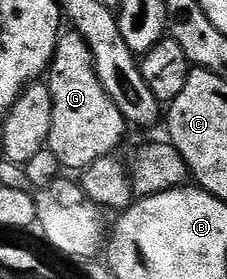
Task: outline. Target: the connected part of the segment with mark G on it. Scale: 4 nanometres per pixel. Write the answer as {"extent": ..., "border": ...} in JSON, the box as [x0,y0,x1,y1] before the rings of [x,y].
{"extent":[47,31,129,171],"border":[[[67,31],[55,48],[55,58],[49,70],[49,88],[53,99],[53,127],[49,131],[47,148],[57,155],[64,170],[82,171],[103,157],[110,157],[129,132],[127,120],[117,111],[117,103],[109,99],[95,70],[93,55],[81,34]]]}

